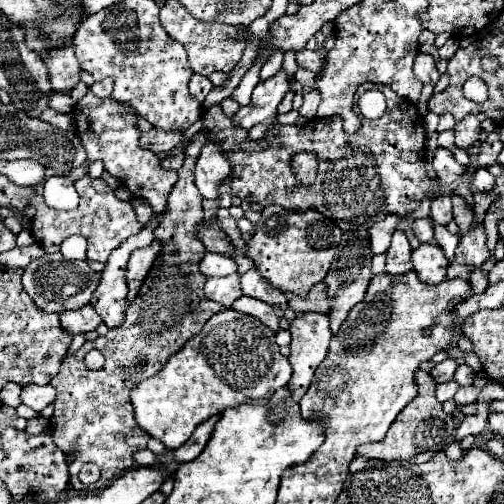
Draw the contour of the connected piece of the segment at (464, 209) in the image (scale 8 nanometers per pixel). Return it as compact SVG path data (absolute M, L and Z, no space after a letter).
M453 195L453 219L459 225L457 235L459 237L465 235L469 231L469 225L471 225L471 219L473 219L473 211L465 205L465 201L459 195Z

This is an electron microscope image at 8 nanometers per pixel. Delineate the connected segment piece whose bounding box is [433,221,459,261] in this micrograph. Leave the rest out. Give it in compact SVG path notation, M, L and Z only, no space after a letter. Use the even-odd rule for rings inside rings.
M433 221L433 229L435 229L435 237L437 237L439 247L443 249L445 257L451 261L451 259L455 257L455 249L457 249L457 245L459 245L459 237L453 235L453 233L449 233L445 225L439 225L439 223L435 223L435 221Z

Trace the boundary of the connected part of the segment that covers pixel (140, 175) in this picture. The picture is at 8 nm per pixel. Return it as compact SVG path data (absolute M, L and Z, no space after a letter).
M89 91L79 103L77 111L71 111L77 135L81 137L81 143L85 145L85 151L89 153L89 163L103 161L105 171L109 171L115 179L119 179L135 197L147 201L147 205L153 209L153 213L163 213L167 197L177 183L175 171L165 171L159 165L159 159L147 151L141 149L139 143L139 127L137 127L137 113L131 105L117 103L111 97L97 99Z

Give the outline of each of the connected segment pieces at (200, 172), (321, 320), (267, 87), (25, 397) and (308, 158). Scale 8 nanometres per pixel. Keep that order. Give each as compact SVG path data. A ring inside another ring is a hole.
M213 141L205 143L195 165L195 185L201 191L201 195L205 199L217 199L219 185L225 177L229 177L229 173L231 173L231 165L221 153L221 149L217 149Z
M309 313L295 317L291 323L291 355L289 363L293 367L291 381L287 389L295 401L299 401L309 385L315 369L325 359L331 333L329 333L329 319L321 313Z
M279 71L275 77L261 81L255 87L252 94L252 101L247 107L241 107L233 121L241 125L243 129L251 129L257 123L263 123L271 115L277 113L277 105L281 103L283 95L289 91L289 79L285 71Z
M25 385L21 391L21 401L37 413L41 413L49 403L53 403L53 399L55 399L53 385L43 385L43 387Z
M301 153L293 159L293 169L303 185L311 185L317 177L317 159L313 157L313 153Z

